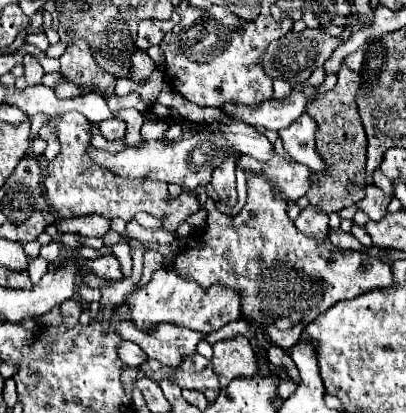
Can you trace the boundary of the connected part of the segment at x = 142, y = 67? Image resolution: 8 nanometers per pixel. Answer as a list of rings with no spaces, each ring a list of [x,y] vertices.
[[[135,50],[131,54],[131,80],[141,82],[145,78],[149,78],[149,74],[155,70],[155,62],[141,50]]]

